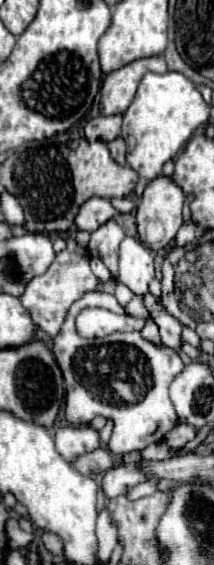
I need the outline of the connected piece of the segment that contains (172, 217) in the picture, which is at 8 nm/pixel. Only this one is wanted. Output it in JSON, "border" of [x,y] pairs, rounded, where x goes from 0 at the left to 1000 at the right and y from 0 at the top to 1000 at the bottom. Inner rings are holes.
{"border":[[[752,308],[696,322],[640,365],[640,407],[687,435],[706,435],[715,442],[752,442],[818,421],[827,407],[855,400],[855,358],[864,343],[799,312]],[[715,393],[752,396],[762,404],[762,418],[734,418],[752,421],[743,428],[687,425],[724,421],[687,414],[687,404]]]}

